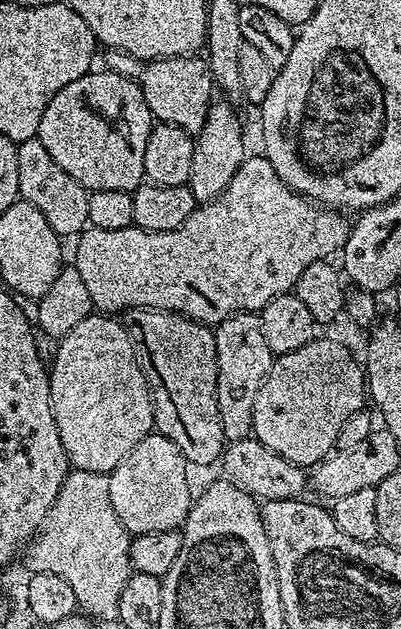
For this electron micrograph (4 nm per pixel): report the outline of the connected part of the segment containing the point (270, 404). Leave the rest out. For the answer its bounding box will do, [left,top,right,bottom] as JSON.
[255,338,367,466]

